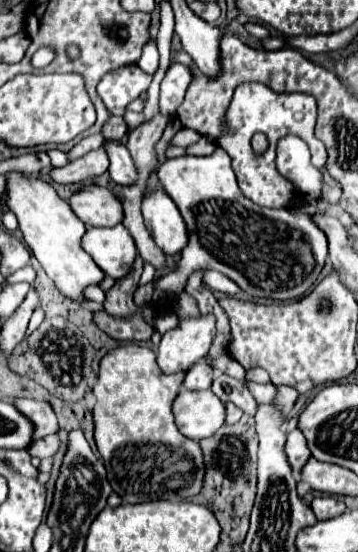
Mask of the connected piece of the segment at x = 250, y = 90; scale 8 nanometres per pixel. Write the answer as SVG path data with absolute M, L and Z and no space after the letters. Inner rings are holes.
M243 83L235 87L235 93L225 111L227 131L217 137L217 145L233 159L233 171L237 175L239 189L247 199L251 199L257 205L271 207L271 209L287 209L293 207L297 201L297 191L291 181L287 181L275 168L275 147L277 141L285 135L297 135L301 137L309 149L311 149L311 163L317 168L322 168L327 162L325 145L315 137L315 99L303 93L291 93L291 95L277 95L269 87L261 83ZM255 131L261 131L269 139L269 149L263 155L255 155L249 145L249 139Z

